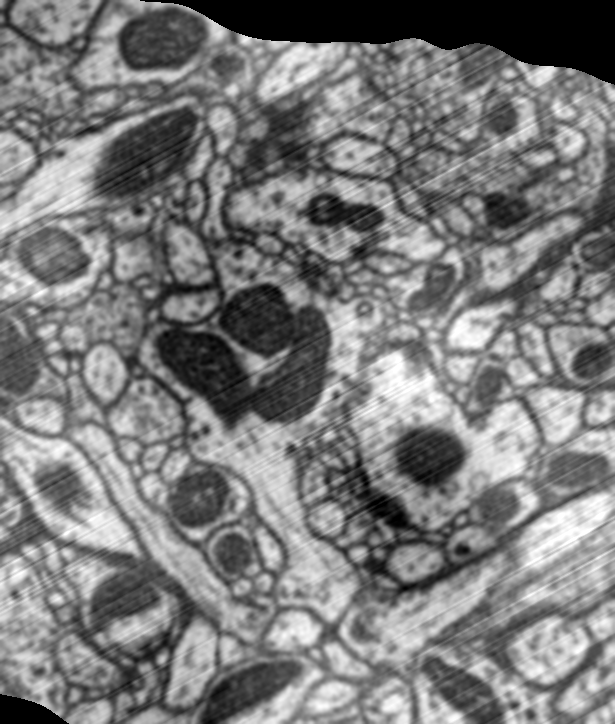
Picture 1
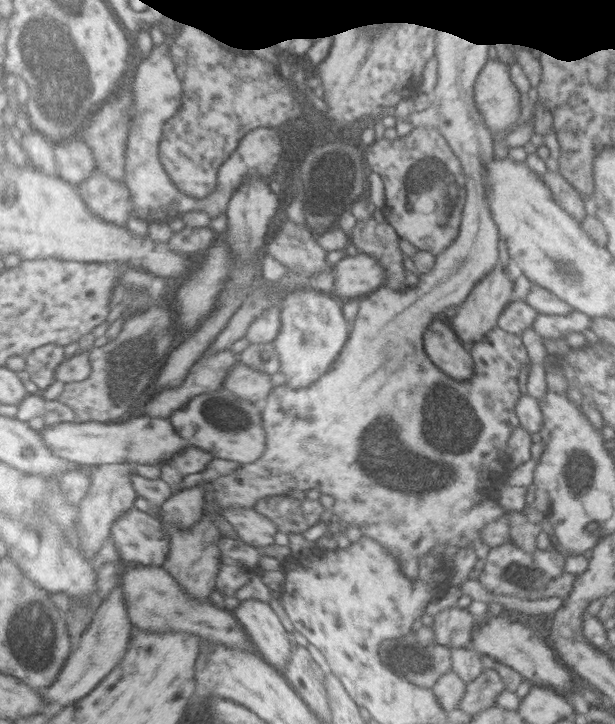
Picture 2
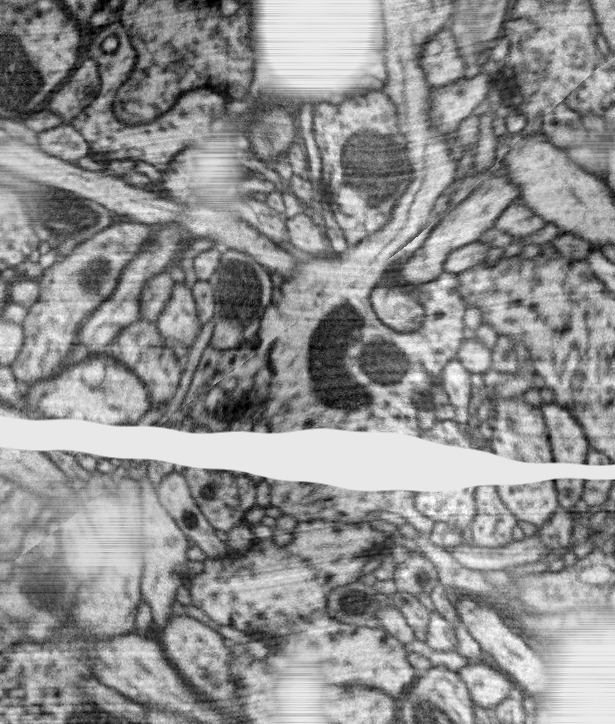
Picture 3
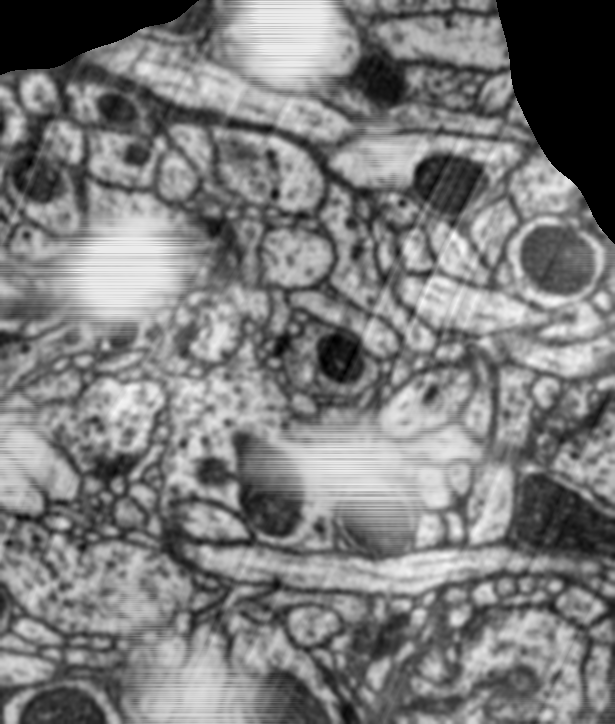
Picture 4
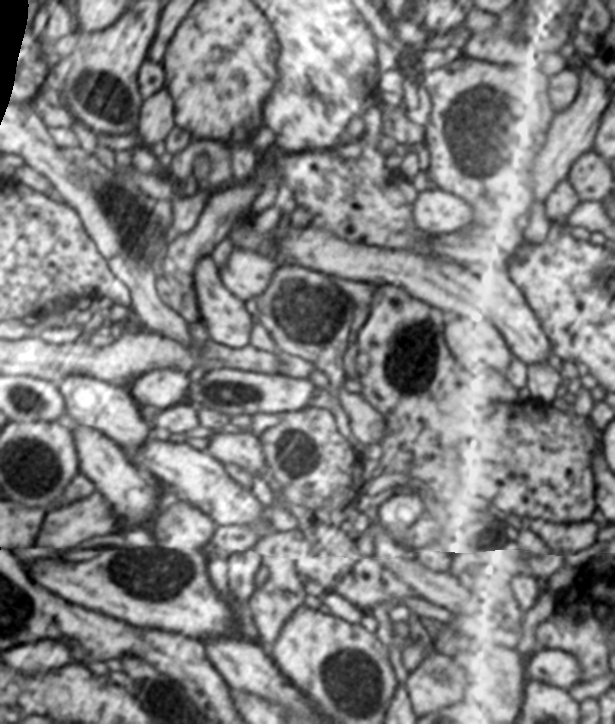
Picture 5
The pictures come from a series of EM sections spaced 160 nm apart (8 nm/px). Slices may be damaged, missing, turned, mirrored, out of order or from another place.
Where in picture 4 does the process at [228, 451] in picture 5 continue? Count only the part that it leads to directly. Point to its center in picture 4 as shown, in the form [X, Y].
[377, 336]

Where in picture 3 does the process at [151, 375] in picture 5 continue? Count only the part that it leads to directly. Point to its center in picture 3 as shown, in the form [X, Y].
[122, 307]

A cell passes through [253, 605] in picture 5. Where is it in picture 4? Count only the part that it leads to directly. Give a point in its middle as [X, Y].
[356, 272]

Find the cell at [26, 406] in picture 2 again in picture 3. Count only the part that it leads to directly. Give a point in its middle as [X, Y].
[3, 343]

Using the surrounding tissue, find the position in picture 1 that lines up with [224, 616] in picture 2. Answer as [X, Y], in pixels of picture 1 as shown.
[420, 597]

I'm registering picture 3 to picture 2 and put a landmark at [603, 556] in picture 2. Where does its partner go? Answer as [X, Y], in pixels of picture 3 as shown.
[540, 530]

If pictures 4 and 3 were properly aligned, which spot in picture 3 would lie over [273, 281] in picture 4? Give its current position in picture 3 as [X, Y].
[249, 580]

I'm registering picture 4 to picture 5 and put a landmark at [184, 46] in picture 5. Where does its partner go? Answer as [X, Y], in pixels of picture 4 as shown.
[571, 672]

